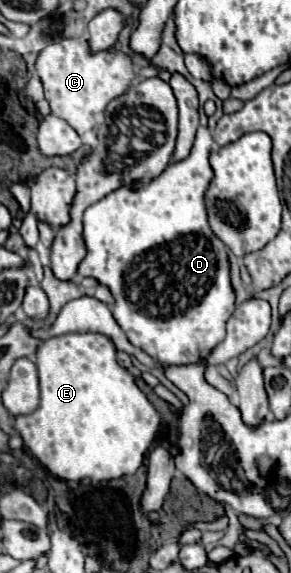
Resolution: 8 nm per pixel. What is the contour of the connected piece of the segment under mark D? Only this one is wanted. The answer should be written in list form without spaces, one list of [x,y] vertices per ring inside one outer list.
[[[198,127],[196,141],[186,159],[172,161],[164,173],[144,187],[134,189],[132,185],[122,185],[86,207],[82,217],[86,257],[78,269],[80,277],[92,277],[112,291],[116,299],[112,315],[128,341],[162,365],[186,365],[206,359],[226,335],[226,321],[234,313],[236,293],[230,281],[228,253],[206,221],[204,193],[214,179],[214,171],[208,163],[210,149],[212,135],[208,127]]]

